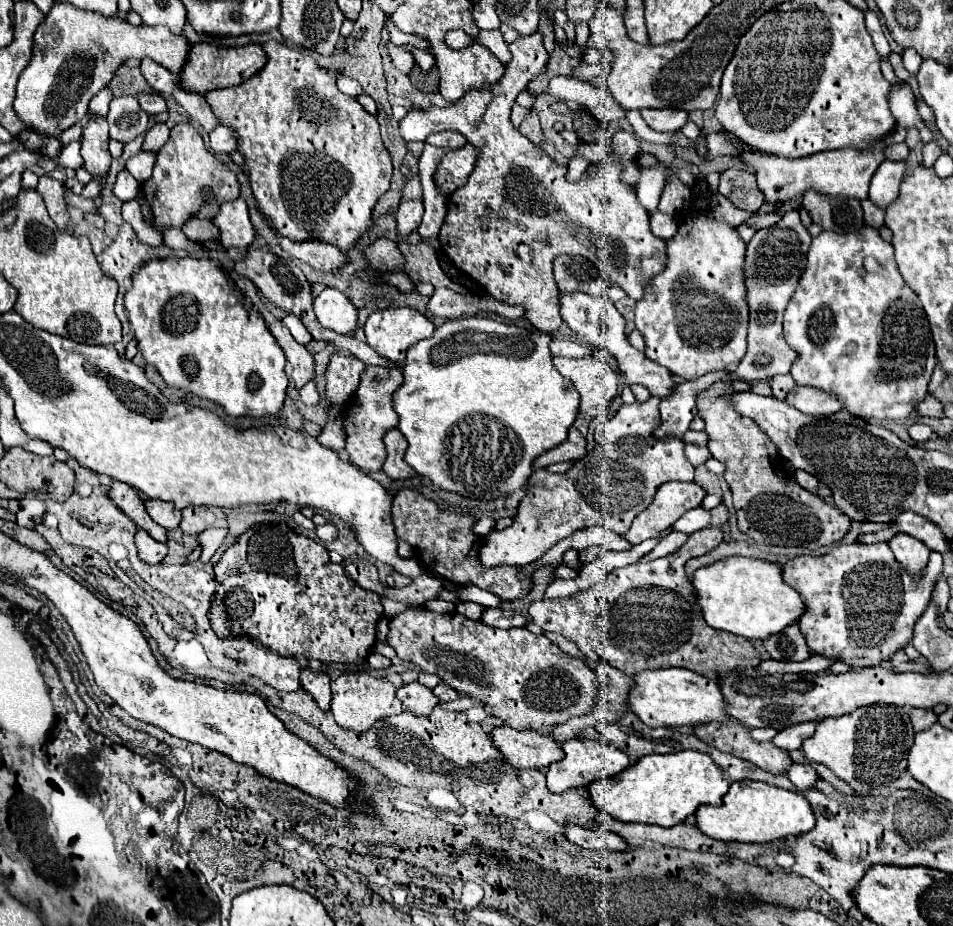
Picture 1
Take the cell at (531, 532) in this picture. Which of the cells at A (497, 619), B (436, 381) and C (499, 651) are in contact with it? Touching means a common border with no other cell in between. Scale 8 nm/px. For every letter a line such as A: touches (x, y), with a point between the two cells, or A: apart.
A: apart
B: touches (529, 477)
C: apart

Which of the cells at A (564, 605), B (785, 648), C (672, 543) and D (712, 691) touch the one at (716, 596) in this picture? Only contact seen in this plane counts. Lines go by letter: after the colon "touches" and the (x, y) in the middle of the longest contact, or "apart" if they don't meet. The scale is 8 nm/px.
A: touches (705, 619)
B: touches (781, 631)
C: apart
D: apart

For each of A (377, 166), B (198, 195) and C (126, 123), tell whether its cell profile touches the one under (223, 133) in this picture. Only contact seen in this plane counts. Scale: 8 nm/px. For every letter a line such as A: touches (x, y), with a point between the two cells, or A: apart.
A: touches (232, 133)
B: touches (212, 151)
C: apart

